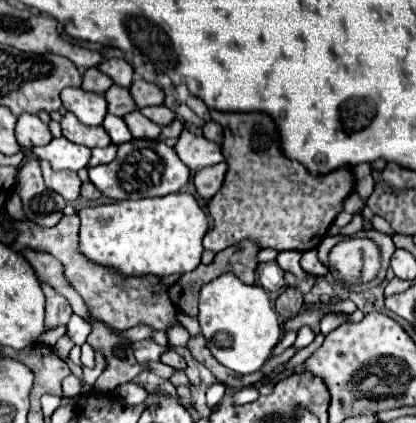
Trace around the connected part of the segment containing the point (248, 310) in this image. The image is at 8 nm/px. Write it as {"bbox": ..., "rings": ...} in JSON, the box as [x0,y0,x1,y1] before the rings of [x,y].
{"bbox":[198,274,282,374],"rings":[[[224,274],[200,290],[198,322],[212,356],[238,374],[262,370],[274,346],[282,340],[278,314],[272,310],[264,288],[242,284],[234,274]]]}

